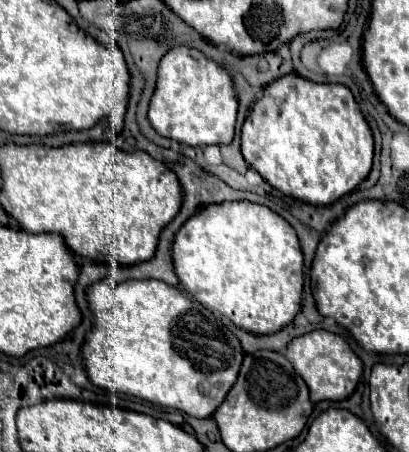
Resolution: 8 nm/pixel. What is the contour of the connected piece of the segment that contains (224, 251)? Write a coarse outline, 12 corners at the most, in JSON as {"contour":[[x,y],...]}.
{"contour":[[249,201],[177,231],[181,287],[249,333],[303,309],[295,229]]}

